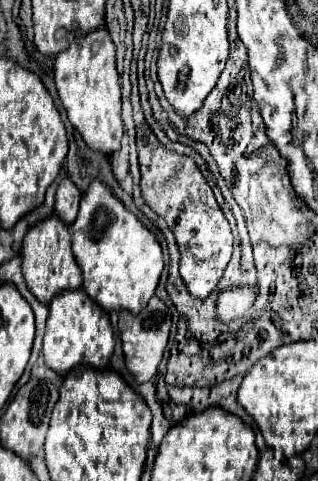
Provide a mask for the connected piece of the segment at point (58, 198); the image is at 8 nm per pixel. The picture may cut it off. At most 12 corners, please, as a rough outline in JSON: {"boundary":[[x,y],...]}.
{"boundary":[[65,177],[55,195],[55,213],[71,225],[81,191]]}

